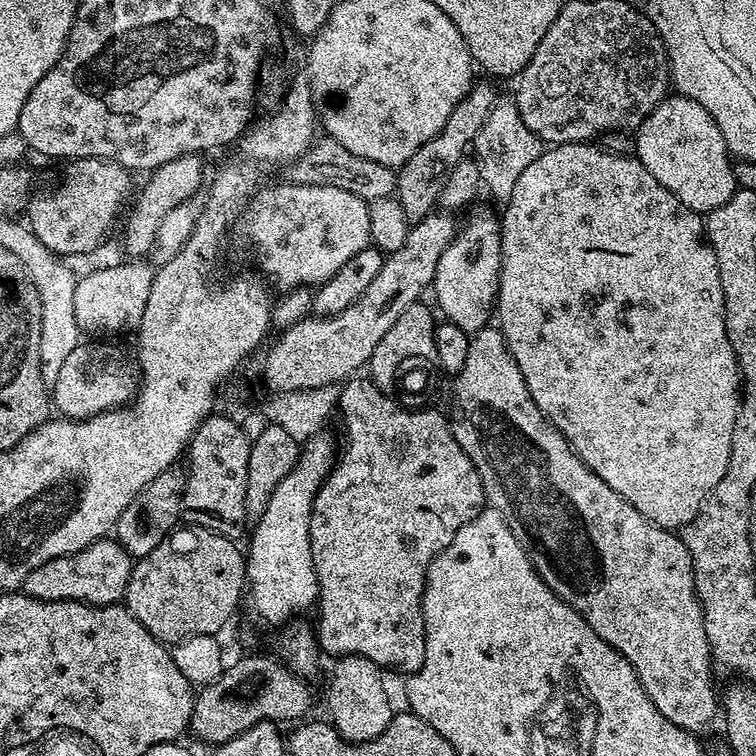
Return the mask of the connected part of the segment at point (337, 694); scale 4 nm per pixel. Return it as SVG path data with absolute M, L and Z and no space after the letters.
M341 656L335 661L332 681L328 684L328 712L330 723L342 739L352 744L361 744L378 738L386 726L390 726L394 707L388 701L388 692L384 689L381 669L374 662L361 656Z

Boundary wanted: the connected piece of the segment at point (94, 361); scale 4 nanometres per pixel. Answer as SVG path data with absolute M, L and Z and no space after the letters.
M81 342L66 358L62 370L58 370L58 378L50 386L50 400L61 417L87 418L98 412L106 412L109 408L123 408L125 404L136 399L140 386L140 365L133 353L119 348L116 342Z

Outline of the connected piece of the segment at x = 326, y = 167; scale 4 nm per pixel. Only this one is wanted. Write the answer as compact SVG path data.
M324 134L312 141L307 148L290 164L287 179L293 184L313 184L314 186L338 186L342 190L350 190L366 201L388 197L395 193L396 175L391 168L370 159L361 158L358 154L350 154L342 142L333 136Z

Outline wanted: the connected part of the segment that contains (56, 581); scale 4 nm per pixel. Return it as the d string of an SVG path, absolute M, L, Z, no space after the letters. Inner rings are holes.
M114 538L95 540L90 546L78 550L69 556L59 556L26 574L22 585L22 591L27 596L33 596L39 600L77 600L83 604L119 604L124 599L130 574L132 573L133 557Z

